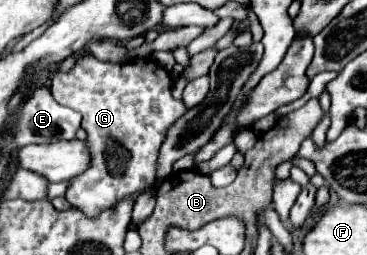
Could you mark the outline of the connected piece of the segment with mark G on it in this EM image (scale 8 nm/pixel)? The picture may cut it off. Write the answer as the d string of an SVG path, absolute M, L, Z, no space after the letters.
M88 55L88 59L78 61L70 73L52 77L50 91L56 103L82 115L82 129L86 131L84 143L92 155L92 163L88 171L68 181L70 185L64 197L88 217L114 207L120 199L154 183L164 133L186 111L184 103L176 101L170 93L173 86L170 73L157 63L150 58L110 63Z

